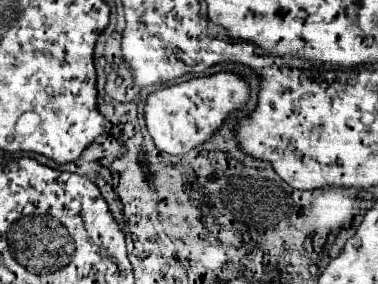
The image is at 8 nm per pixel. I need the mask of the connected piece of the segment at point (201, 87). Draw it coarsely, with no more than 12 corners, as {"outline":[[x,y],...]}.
{"outline":[[231,72],[147,96],[153,144],[185,154],[249,98]]}

